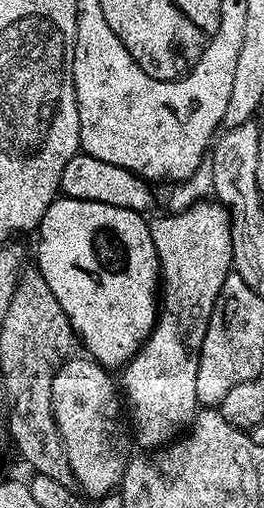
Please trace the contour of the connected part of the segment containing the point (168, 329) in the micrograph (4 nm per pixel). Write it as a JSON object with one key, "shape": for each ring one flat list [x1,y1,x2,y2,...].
{"shape":[[198,200,183,211,165,214,164,218,152,217,149,222,153,248,159,257,162,310,150,338,121,370,121,390,135,425,133,442,139,448,158,448,170,443,194,422,200,409,197,368,201,344,221,284,225,284,233,270,231,216,222,202]]}

